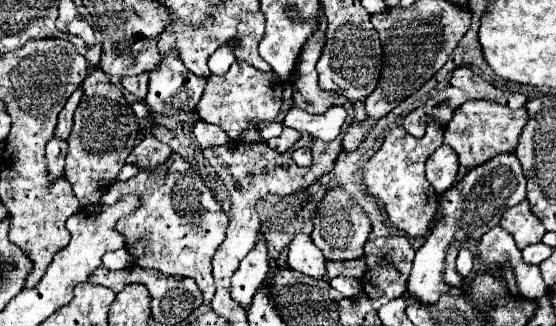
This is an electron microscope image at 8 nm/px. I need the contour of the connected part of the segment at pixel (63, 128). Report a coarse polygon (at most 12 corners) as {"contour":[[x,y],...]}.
{"contour":[[77,89],[59,113],[55,137],[67,139],[73,127],[73,113],[83,97]]}

